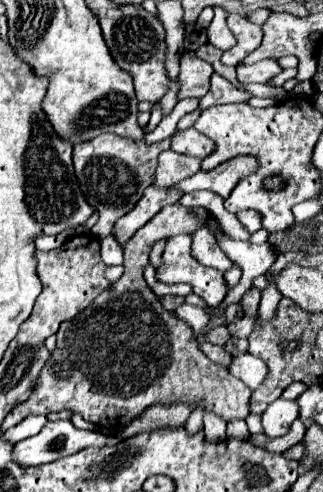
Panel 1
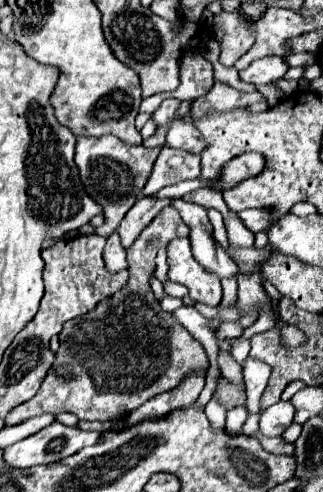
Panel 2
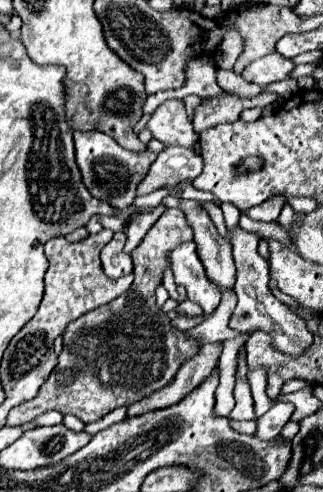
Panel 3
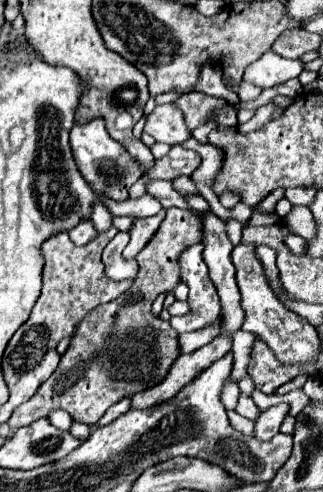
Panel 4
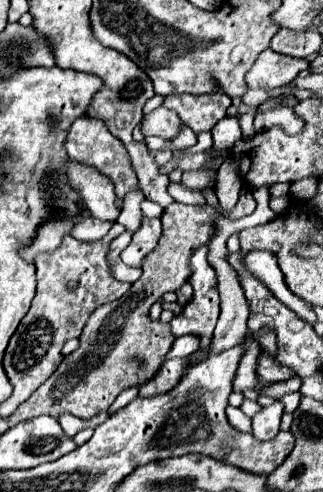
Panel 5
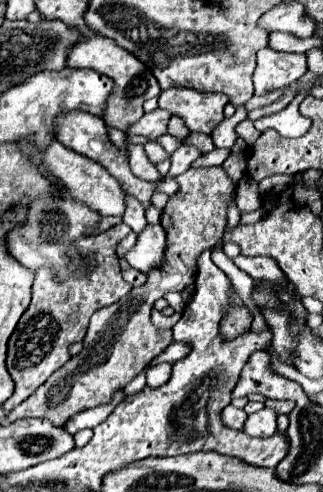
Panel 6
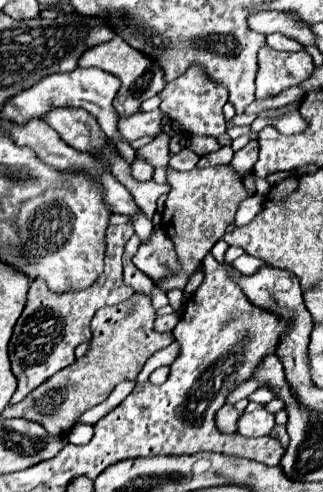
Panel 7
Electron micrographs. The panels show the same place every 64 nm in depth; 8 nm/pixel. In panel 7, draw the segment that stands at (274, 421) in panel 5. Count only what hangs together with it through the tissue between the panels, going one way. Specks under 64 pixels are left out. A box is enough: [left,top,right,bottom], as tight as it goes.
[236,408,274,436]

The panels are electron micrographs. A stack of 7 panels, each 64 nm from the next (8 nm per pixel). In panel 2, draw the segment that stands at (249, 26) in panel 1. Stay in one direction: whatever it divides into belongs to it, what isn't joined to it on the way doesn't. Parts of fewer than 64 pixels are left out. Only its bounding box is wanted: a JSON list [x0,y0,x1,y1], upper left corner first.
[214,12,254,66]

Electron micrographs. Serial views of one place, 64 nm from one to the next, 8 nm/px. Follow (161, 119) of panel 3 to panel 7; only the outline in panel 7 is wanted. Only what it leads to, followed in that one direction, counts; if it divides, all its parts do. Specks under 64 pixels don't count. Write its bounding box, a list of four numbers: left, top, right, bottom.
[118,110,162,144]

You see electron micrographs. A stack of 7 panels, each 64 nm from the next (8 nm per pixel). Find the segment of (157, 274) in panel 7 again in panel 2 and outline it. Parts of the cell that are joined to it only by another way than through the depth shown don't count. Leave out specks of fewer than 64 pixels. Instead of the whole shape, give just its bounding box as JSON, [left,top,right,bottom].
[118,196,170,248]

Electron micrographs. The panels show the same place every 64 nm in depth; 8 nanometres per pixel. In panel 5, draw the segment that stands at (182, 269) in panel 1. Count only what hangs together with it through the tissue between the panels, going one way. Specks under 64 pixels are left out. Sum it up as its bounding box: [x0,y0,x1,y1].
[170,246,220,352]

